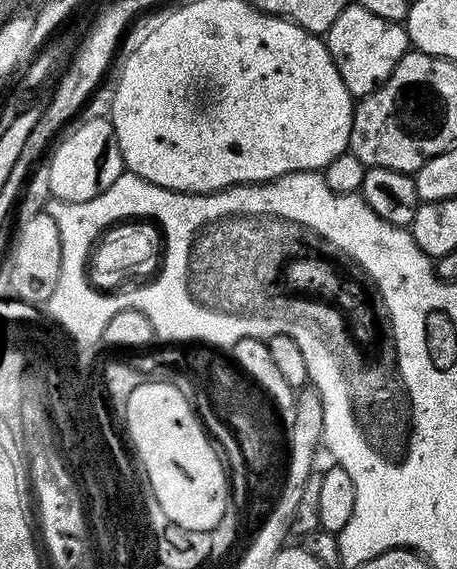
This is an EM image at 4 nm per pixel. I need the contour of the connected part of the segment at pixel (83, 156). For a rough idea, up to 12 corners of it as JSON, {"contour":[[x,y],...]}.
{"contour":[[112,119],[85,120],[48,157],[48,195],[82,204],[126,171]]}

